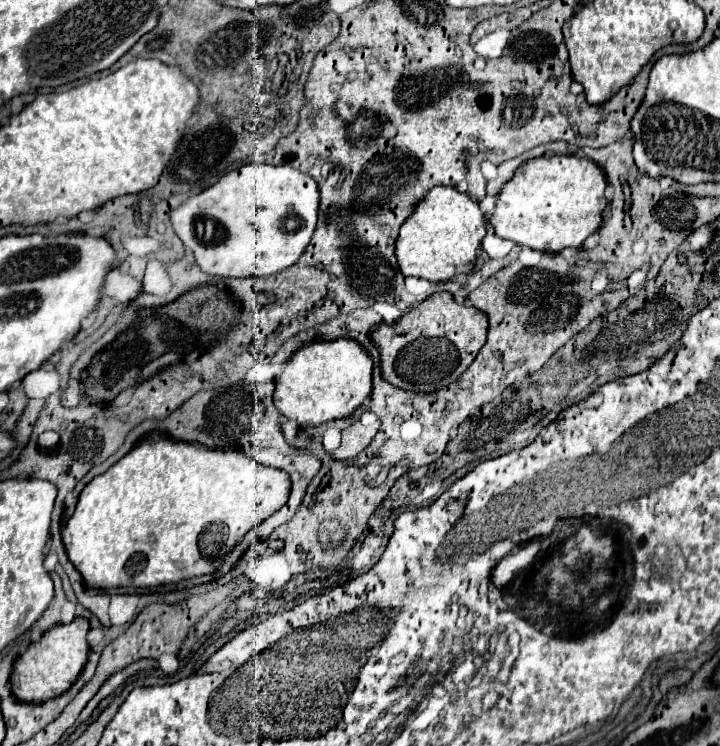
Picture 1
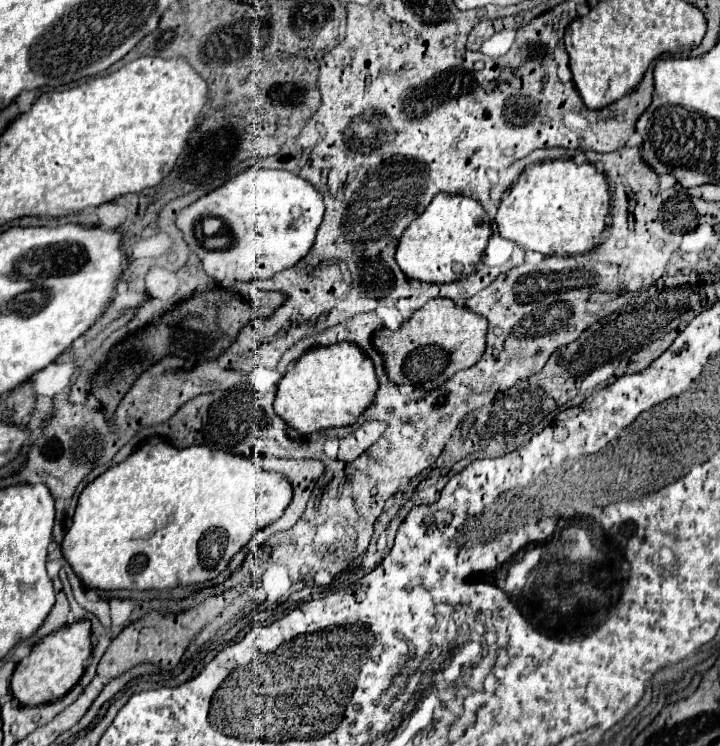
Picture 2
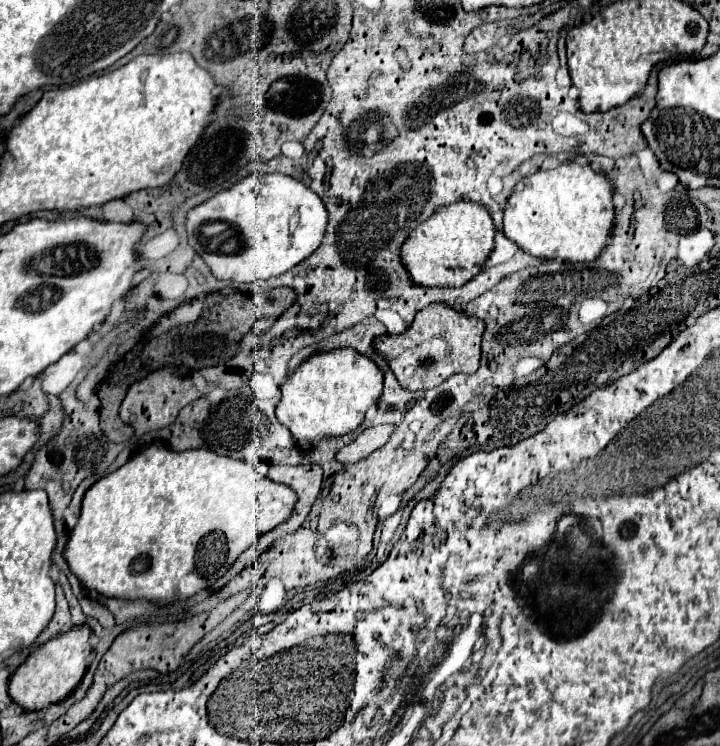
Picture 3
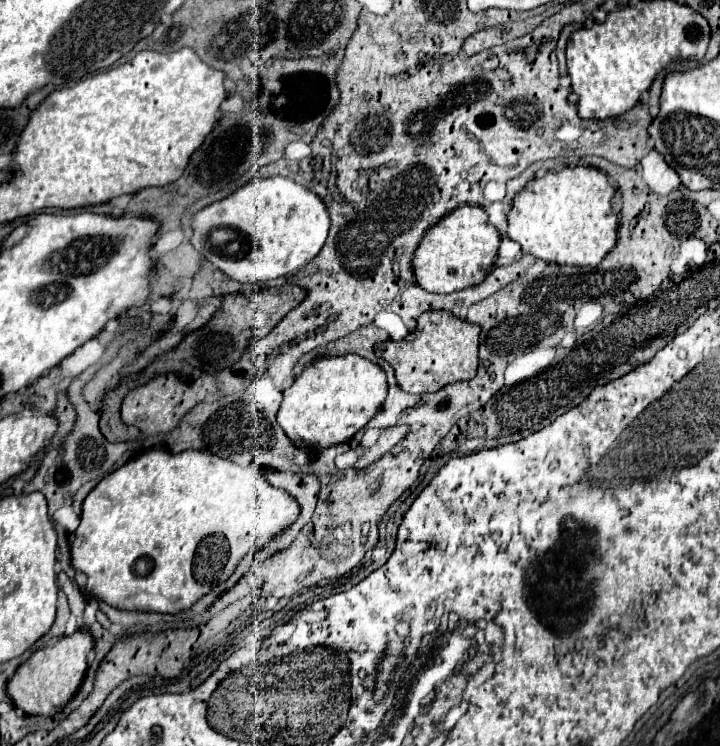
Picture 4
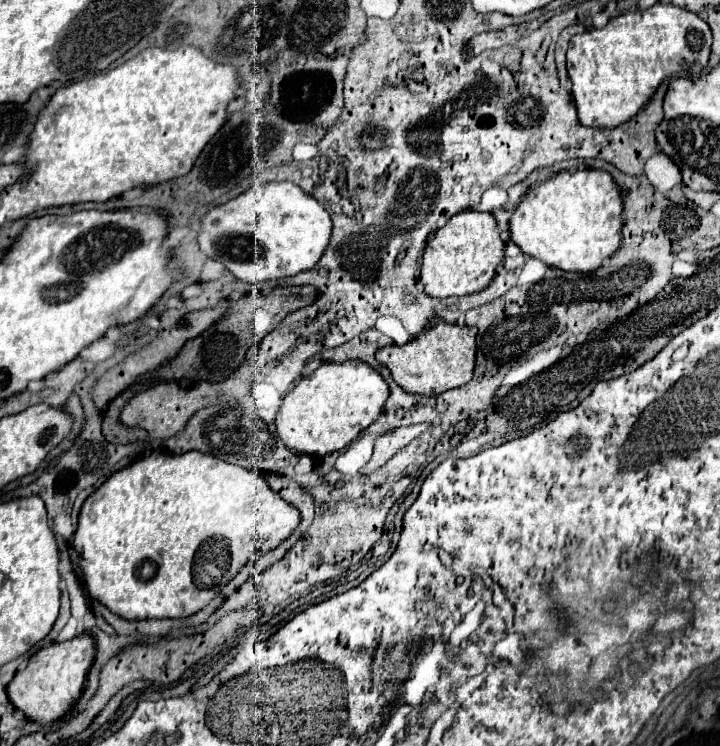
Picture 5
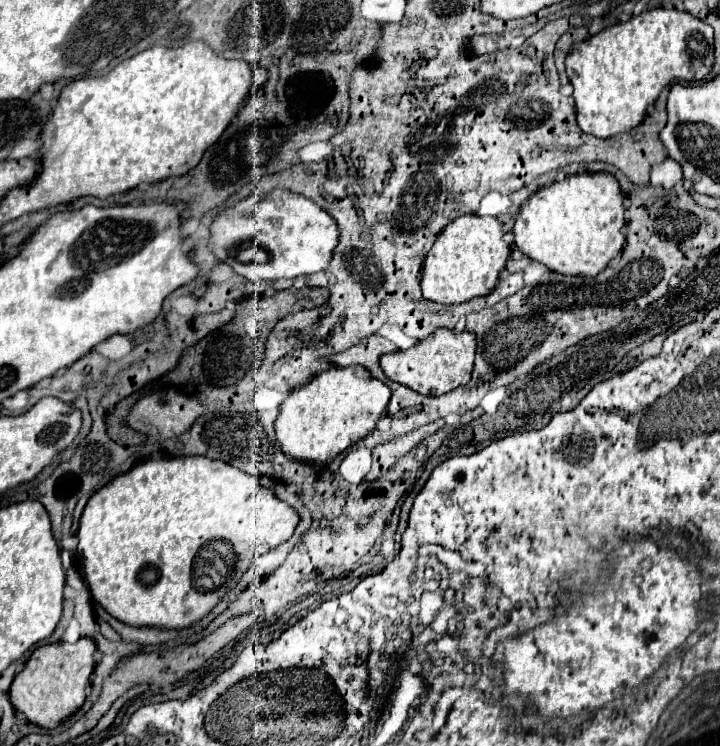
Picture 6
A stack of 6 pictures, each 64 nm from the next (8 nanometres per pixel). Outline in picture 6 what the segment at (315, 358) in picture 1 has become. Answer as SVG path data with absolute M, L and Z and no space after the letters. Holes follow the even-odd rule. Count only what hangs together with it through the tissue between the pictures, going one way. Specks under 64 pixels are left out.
M350 364L348 368L332 366L316 374L308 384L294 388L282 402L274 426L282 452L294 460L326 466L374 430L378 418L386 412L390 396L390 388L358 364Z

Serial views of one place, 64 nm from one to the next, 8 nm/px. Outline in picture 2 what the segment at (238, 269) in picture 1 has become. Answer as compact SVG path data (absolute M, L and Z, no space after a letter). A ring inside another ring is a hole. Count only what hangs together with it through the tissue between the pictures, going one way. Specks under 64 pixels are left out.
M252 166L232 176L228 182L208 192L206 196L198 198L184 210L180 210L176 214L176 226L184 234L186 244L200 258L204 272L210 278L218 282L234 282L234 280L248 282L256 278L272 278L276 272L292 268L300 258L304 258L314 244L316 230L322 222L322 216L324 216L322 196L308 180L288 170L266 170L260 166ZM204 218L218 218L224 228L218 230L214 236L204 236L200 226Z

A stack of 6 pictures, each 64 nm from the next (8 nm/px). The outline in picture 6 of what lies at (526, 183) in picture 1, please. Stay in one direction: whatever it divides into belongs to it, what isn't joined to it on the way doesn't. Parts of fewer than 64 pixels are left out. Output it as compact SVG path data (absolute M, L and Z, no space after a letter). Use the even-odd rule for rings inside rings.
M584 172L570 174L560 182L552 182L550 186L542 186L536 194L532 194L524 206L520 208L512 232L514 244L532 260L546 264L550 270L566 274L566 276L596 276L600 270L608 266L612 258L616 258L624 248L624 194L618 186L618 180L608 172Z

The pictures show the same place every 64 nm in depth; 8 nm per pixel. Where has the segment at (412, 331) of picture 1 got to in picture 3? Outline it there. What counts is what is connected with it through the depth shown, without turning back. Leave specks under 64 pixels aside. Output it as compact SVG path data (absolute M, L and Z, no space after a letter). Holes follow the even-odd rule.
M430 304L420 310L408 330L396 336L378 336L376 350L392 368L396 380L406 390L436 388L458 372L472 374L480 366L480 340L484 334L484 322L468 316L462 310L448 308L446 304Z

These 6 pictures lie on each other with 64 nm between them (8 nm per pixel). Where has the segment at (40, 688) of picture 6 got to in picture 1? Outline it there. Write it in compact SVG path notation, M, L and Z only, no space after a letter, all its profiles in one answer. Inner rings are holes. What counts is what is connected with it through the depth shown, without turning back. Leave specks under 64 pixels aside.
M76 618L70 624L58 624L42 634L40 640L32 642L24 654L20 654L14 662L12 674L10 674L10 686L18 700L22 702L46 702L50 698L56 698L64 694L72 682L78 678L86 664L88 656L88 620Z

